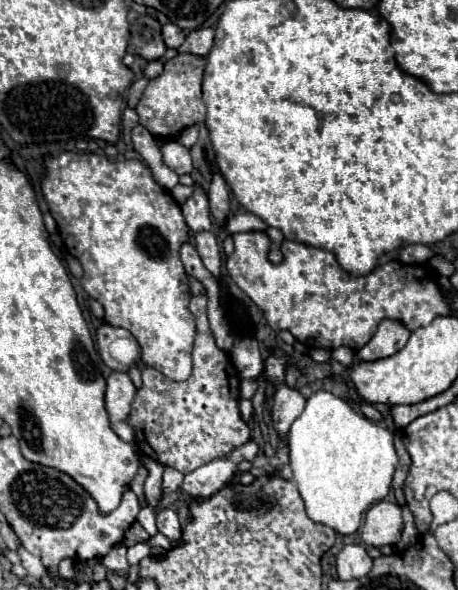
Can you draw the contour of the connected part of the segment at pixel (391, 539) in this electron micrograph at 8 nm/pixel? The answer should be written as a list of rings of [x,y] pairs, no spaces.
[[[377,501],[369,507],[361,531],[361,539],[367,545],[381,547],[381,545],[395,545],[401,539],[403,517],[401,507],[391,501]]]

